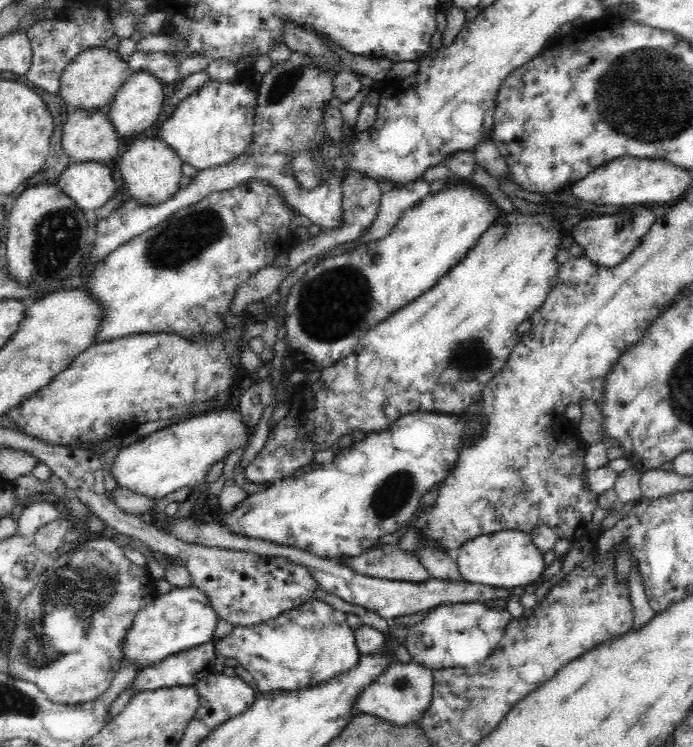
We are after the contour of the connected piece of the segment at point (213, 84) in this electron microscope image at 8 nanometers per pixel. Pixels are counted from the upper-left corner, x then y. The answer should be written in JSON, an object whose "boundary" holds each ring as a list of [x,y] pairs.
{"boundary":[[[236,74],[232,82],[206,79],[196,90],[182,99],[166,115],[157,136],[196,170],[222,166],[245,153],[252,143],[256,84],[246,74]]]}

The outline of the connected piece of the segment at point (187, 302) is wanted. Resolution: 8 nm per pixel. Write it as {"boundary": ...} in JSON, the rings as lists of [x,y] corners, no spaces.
{"boundary":[[[250,179],[240,184],[240,186],[235,186],[232,190],[213,192],[200,202],[176,211],[174,215],[162,224],[155,226],[154,229],[148,230],[146,234],[136,235],[135,238],[120,246],[118,250],[114,250],[107,255],[107,258],[95,267],[91,274],[85,278],[85,281],[79,284],[87,291],[87,296],[94,297],[103,306],[103,318],[100,319],[99,329],[95,332],[96,342],[114,341],[116,338],[129,337],[132,334],[167,333],[191,341],[202,341],[204,345],[208,345],[209,341],[217,337],[221,330],[225,328],[225,323],[220,319],[220,314],[230,313],[229,304],[233,301],[234,290],[242,282],[256,275],[261,269],[274,265],[280,253],[288,253],[300,241],[300,238],[293,234],[291,229],[292,220],[296,215],[296,212],[286,204],[286,200],[278,189],[268,185],[263,180]]]}

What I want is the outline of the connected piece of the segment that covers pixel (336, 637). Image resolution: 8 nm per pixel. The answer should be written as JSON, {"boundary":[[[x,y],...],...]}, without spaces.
{"boundary":[[[316,598],[276,618],[250,626],[234,626],[230,634],[214,641],[218,656],[235,658],[256,681],[256,690],[271,693],[276,690],[297,692],[331,681],[340,673],[348,673],[361,656],[354,630],[346,623],[346,613]]]}

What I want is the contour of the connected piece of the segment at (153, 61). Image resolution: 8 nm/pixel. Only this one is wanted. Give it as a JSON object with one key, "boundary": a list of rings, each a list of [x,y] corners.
{"boundary":[[[136,48],[128,59],[127,65],[131,72],[147,70],[162,84],[168,84],[182,78],[179,65],[183,61],[184,58],[174,58],[174,55],[166,52],[146,52]]]}

